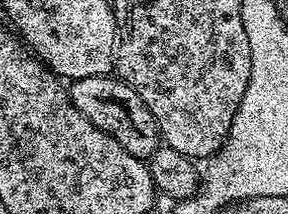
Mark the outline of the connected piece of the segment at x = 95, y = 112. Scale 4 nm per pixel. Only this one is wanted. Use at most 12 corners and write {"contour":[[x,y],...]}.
{"contour":[[114,75],[72,81],[72,104],[133,157],[161,139],[133,87]]}

